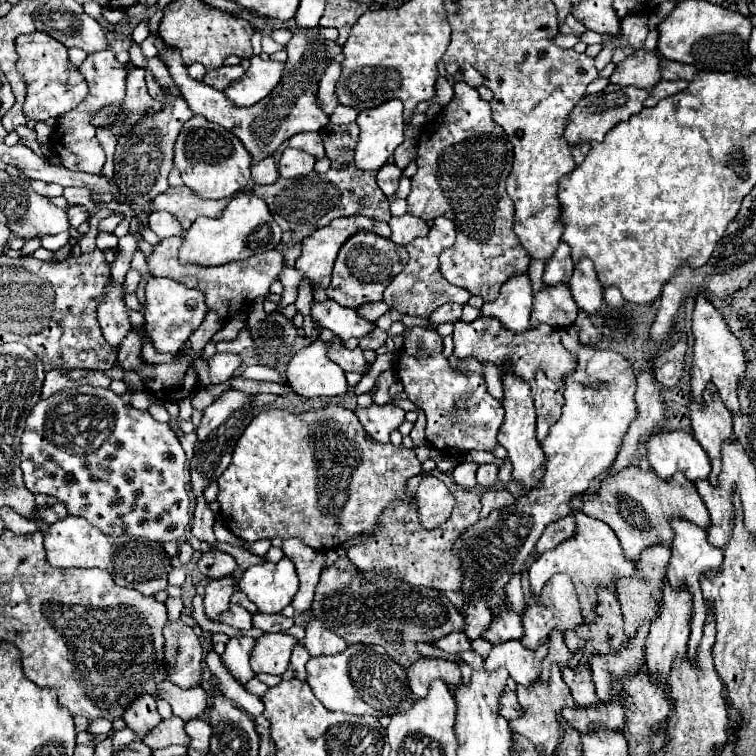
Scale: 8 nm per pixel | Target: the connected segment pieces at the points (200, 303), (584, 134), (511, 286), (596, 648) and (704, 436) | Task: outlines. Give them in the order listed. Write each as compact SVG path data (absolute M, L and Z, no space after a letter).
M151 278L147 282L145 292L147 292L147 302L143 306L143 316L145 316L147 336L151 338L155 352L177 354L179 346L189 338L189 334L203 322L207 314L203 292L195 288L185 288L183 284L175 280L167 280L167 278L159 278L159 280Z
M613 84L611 88L605 88L603 92L597 92L597 94L587 94L577 104L577 108L569 114L569 122L565 126L567 142L569 144L577 144L579 140L601 142L605 138L605 134L615 124L619 124L623 120L629 120L629 116L641 112L643 102L645 102L647 96L649 96L647 90L641 90L641 88L635 88L635 86L619 86L619 84Z
M513 276L501 286L501 292L493 302L481 306L481 314L497 318L507 330L521 334L529 328L531 302L533 292L529 276Z
M599 590L599 606L597 620L587 626L581 624L575 632L565 632L565 644L583 646L583 660L589 664L589 656L593 654L619 654L625 642L623 632L623 614L619 608L619 600L613 590Z
M709 384L703 392L707 408L699 404L691 404L691 428L695 440L703 446L711 460L711 476L709 482L719 486L717 476L721 474L721 448L725 442L733 440L733 414L725 408L719 394L715 394L715 386Z

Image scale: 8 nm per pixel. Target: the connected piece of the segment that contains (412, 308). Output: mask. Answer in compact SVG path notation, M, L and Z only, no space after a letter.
M435 218L433 226L429 230L429 234L425 238L417 238L411 244L407 244L407 252L409 252L409 262L403 268L403 272L399 272L391 284L385 288L383 300L387 302L389 308L407 314L407 316L419 316L419 318L427 318L433 310L437 310L439 306L447 304L447 302L455 302L455 304L467 304L471 298L471 292L467 288L459 288L449 284L441 272L439 272L439 254L449 248L455 242L455 224L449 218Z

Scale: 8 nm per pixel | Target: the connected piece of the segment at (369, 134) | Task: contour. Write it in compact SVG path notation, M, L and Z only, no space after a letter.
M389 100L377 108L369 108L359 112L357 124L361 128L357 146L355 146L355 166L363 172L377 172L387 158L395 152L395 148L403 142L405 122L403 122L403 104L401 100Z

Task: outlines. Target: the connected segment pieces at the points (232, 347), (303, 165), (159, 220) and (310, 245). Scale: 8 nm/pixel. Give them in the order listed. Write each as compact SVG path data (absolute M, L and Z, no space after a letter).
M249 329L242 330L239 336L231 341L221 341L216 344L216 351L218 353L231 352L238 354L253 345L251 340L251 332Z
M285 148L279 160L279 174L283 178L297 178L297 176L305 176L313 170L315 158L307 156L307 152L297 150L297 148Z
M151 212L149 214L149 228L159 236L159 238L169 238L169 236L179 236L183 234L181 224L171 216L169 212Z
M349 216L349 218L337 218L337 220L333 220L329 226L323 226L319 230L315 230L311 236L307 236L303 240L303 250L301 250L301 256L295 262L295 268L299 272L303 272L303 276L311 282L315 302L329 300L327 294L325 294L325 288L331 282L331 270L333 270L333 262L337 258L337 252L343 246L343 242L351 234L359 232L359 230L371 230L371 232L375 232L379 236L391 236L391 228L389 228L387 222L375 222L373 218L365 218L365 216Z

